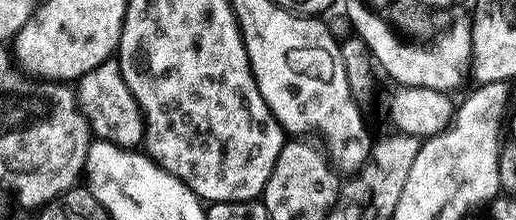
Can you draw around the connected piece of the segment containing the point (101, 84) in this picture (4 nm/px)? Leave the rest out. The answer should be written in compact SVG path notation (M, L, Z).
M117 59L106 60L100 66L96 66L96 70L81 76L76 84L76 95L78 105L85 114L86 121L90 123L91 133L97 139L107 140L121 148L132 149L137 149L143 143L146 121L142 118L132 90L128 90L120 74Z

